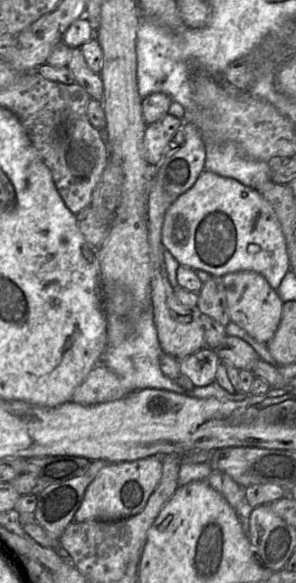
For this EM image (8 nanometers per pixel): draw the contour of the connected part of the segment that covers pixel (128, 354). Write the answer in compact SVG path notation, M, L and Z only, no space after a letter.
M151 299L150 308L145 310L139 316L129 335L117 346L108 347L106 349L102 356L102 364L105 364L112 372L117 374L122 384L131 390L158 388L198 399L218 399L228 401L242 401L248 396L248 393L229 393L217 382L213 382L208 386L195 387L192 390L186 390L177 383L177 380L171 380L163 373L160 367L162 354L163 351L158 340L157 329L154 323Z

